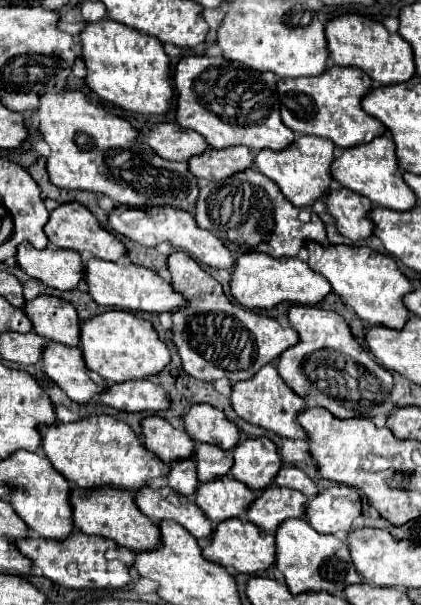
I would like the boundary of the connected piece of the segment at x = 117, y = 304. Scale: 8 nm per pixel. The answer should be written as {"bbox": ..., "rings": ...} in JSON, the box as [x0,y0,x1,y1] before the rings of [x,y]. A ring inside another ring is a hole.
{"bbox":[85,259,185,313],"rings":[[[89,259],[85,263],[85,281],[89,285],[89,295],[105,307],[125,309],[125,311],[147,311],[147,313],[175,313],[185,307],[185,297],[173,291],[173,287],[163,281],[155,271],[133,265],[133,263],[113,263],[101,259]]]}

